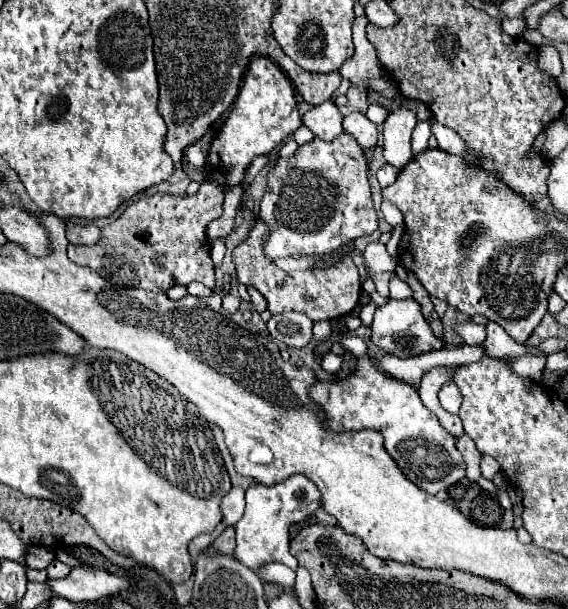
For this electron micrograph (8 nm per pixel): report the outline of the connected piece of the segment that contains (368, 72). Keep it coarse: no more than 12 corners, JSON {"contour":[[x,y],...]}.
{"contour":[[365,16],[353,22],[355,54],[341,76],[365,90],[395,98],[399,90],[381,78]]}

